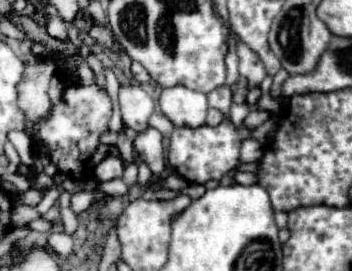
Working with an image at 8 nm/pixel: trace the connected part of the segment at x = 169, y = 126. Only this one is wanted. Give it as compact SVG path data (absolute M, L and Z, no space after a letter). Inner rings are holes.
M161 113L151 115L151 117L149 117L149 125L151 125L151 127L155 127L155 129L159 129L165 137L169 137L169 135L171 135L171 131L173 131L173 123L171 123L165 115L161 115Z

